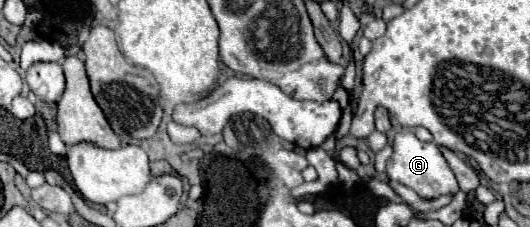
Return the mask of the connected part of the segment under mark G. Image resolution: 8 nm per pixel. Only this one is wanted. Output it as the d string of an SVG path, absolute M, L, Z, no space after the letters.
M404 130L404 132L396 134L392 146L394 146L394 154L386 164L386 174L390 180L412 188L422 198L438 198L444 194L454 196L460 190L450 166L446 164L444 156L440 154L440 150L434 142L420 142L412 130Z

